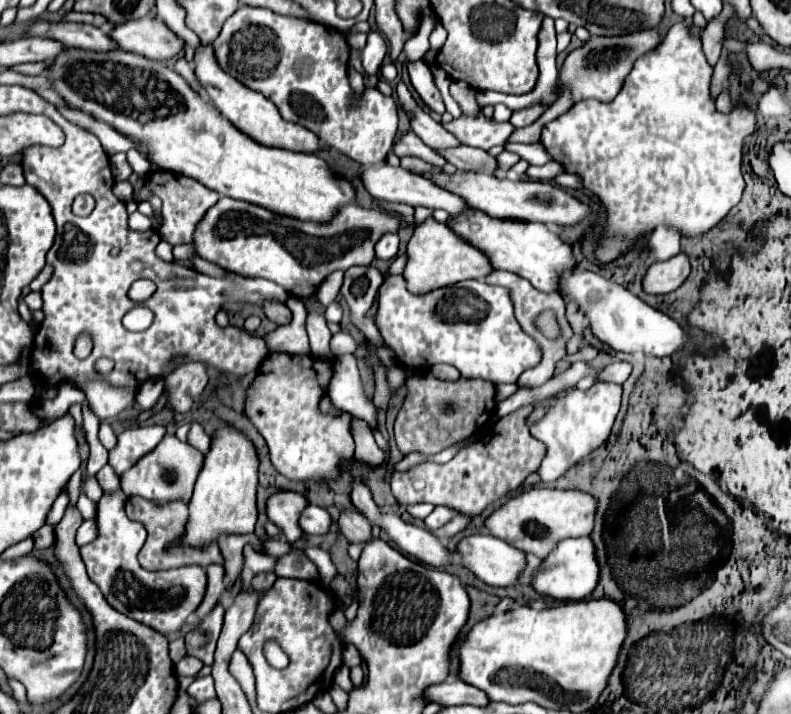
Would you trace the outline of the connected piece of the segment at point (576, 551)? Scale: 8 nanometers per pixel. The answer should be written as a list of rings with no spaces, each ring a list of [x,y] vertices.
[[[588,537],[560,541],[554,547],[554,553],[548,553],[542,559],[542,563],[540,563],[538,571],[534,571],[532,583],[530,583],[530,587],[538,595],[552,597],[558,601],[578,601],[578,599],[586,597],[588,593],[592,593],[596,585],[598,585],[598,563],[596,563],[596,555],[594,555],[594,545]]]

